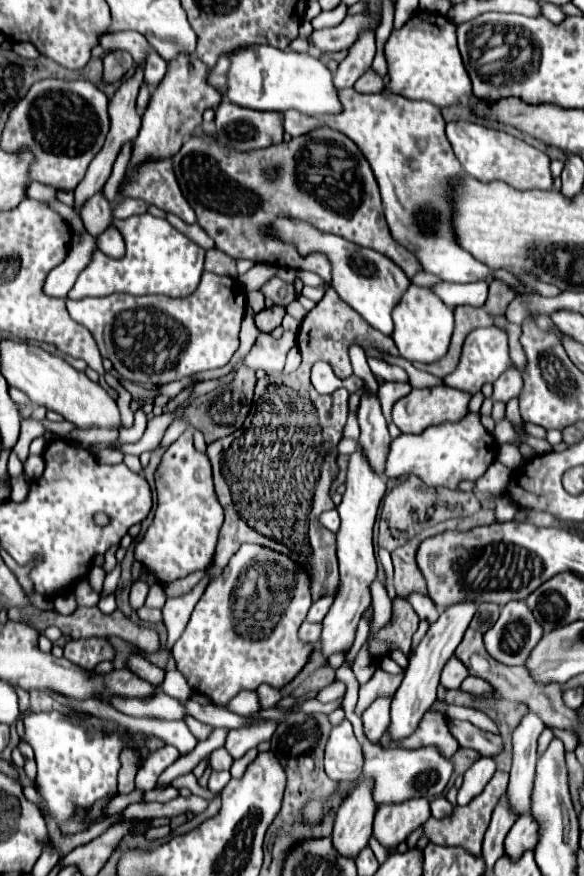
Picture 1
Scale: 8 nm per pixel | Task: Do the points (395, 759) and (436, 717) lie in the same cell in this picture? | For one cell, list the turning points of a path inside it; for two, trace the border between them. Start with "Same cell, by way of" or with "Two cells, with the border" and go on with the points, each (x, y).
Two cells, with the border (379, 744), (384, 749), (419, 749), (424, 747), (435, 747), (439, 751), (439, 754), (441, 754), (441, 756), (444, 756), (445, 758), (449, 759)

